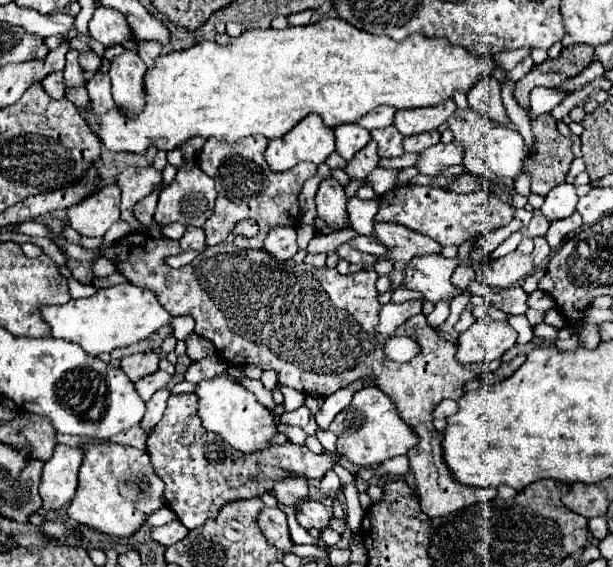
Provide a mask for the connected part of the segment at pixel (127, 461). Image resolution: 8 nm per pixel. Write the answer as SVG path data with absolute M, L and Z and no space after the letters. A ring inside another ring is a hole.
M115 442L83 444L83 464L79 468L77 494L67 508L67 516L111 536L129 536L141 528L145 518L165 506L163 482L155 474L149 454L133 446Z

